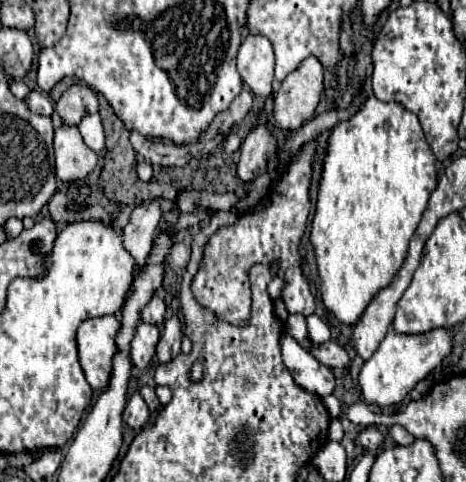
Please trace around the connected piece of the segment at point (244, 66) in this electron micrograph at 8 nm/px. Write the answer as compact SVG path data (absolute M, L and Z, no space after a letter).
M248 34L238 50L238 72L244 84L258 98L272 94L274 86L274 50L268 38Z

